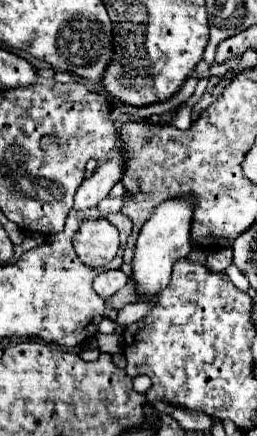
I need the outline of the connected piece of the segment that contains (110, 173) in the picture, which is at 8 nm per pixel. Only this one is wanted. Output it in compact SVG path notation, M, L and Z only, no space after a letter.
M115 154L113 158L105 160L89 178L81 182L75 194L75 210L87 210L95 208L107 194L109 190L121 180L123 176L123 158Z

